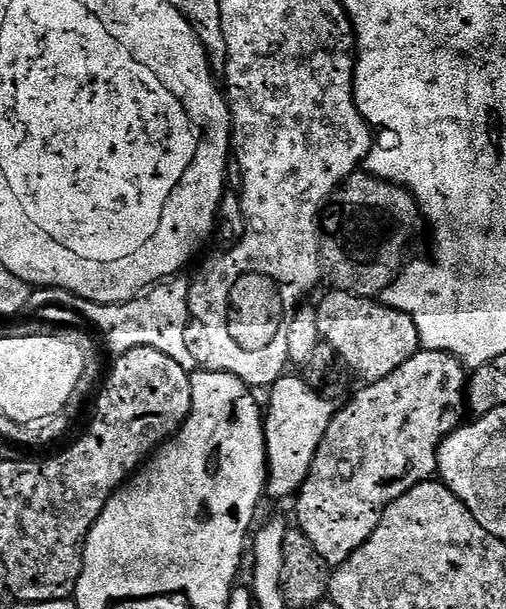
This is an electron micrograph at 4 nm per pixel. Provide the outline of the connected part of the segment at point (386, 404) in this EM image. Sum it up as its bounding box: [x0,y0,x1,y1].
[296,350,467,565]

